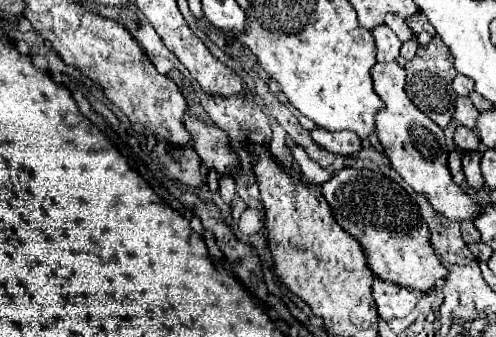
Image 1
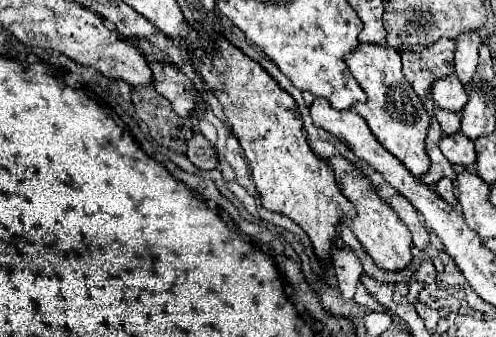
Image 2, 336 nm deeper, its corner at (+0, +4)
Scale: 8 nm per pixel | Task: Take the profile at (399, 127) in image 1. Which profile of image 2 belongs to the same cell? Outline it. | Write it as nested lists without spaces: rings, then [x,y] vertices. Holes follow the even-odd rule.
[[[360,44],[356,50],[352,50],[346,56],[348,70],[358,80],[360,88],[366,92],[368,100],[354,104],[354,110],[368,122],[372,134],[376,140],[392,154],[396,156],[406,168],[416,176],[424,176],[430,168],[430,158],[426,154],[424,138],[428,130],[428,114],[424,110],[422,100],[412,92],[412,86],[402,74],[402,62],[400,54],[388,46],[376,46],[376,44]]]

